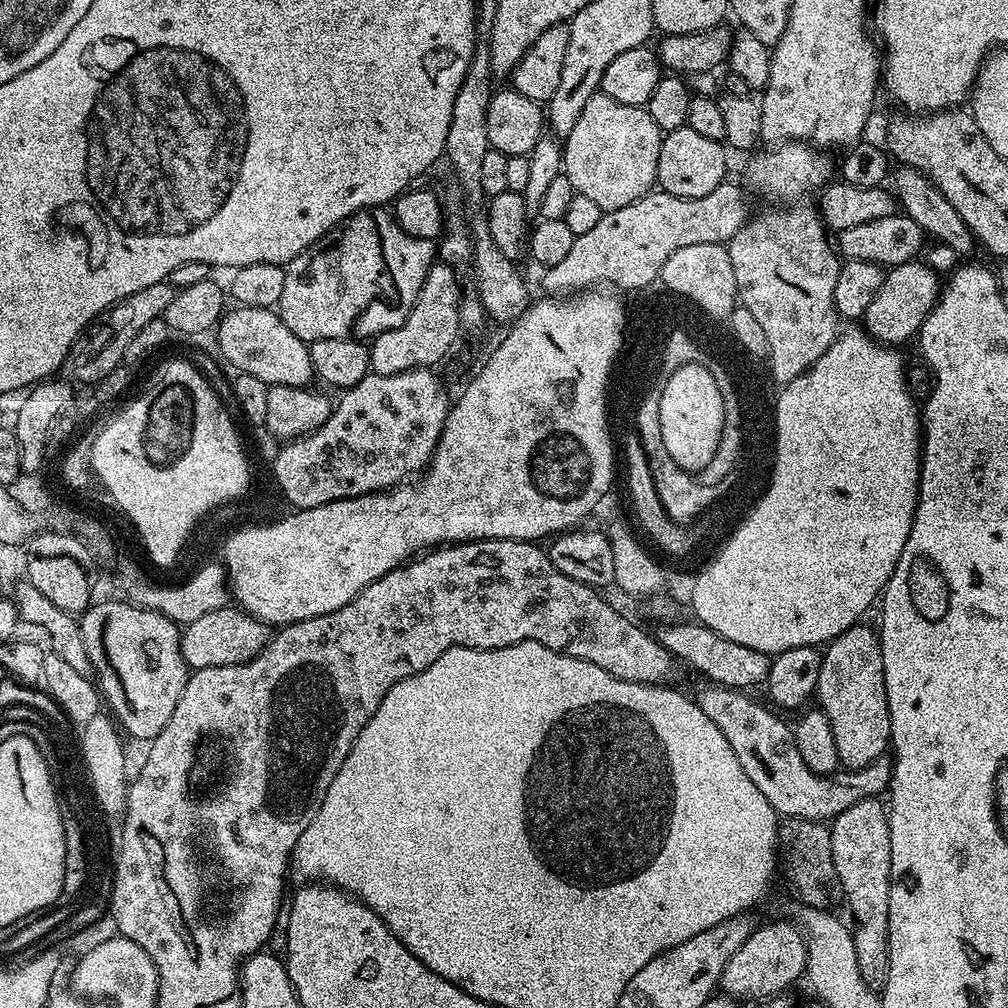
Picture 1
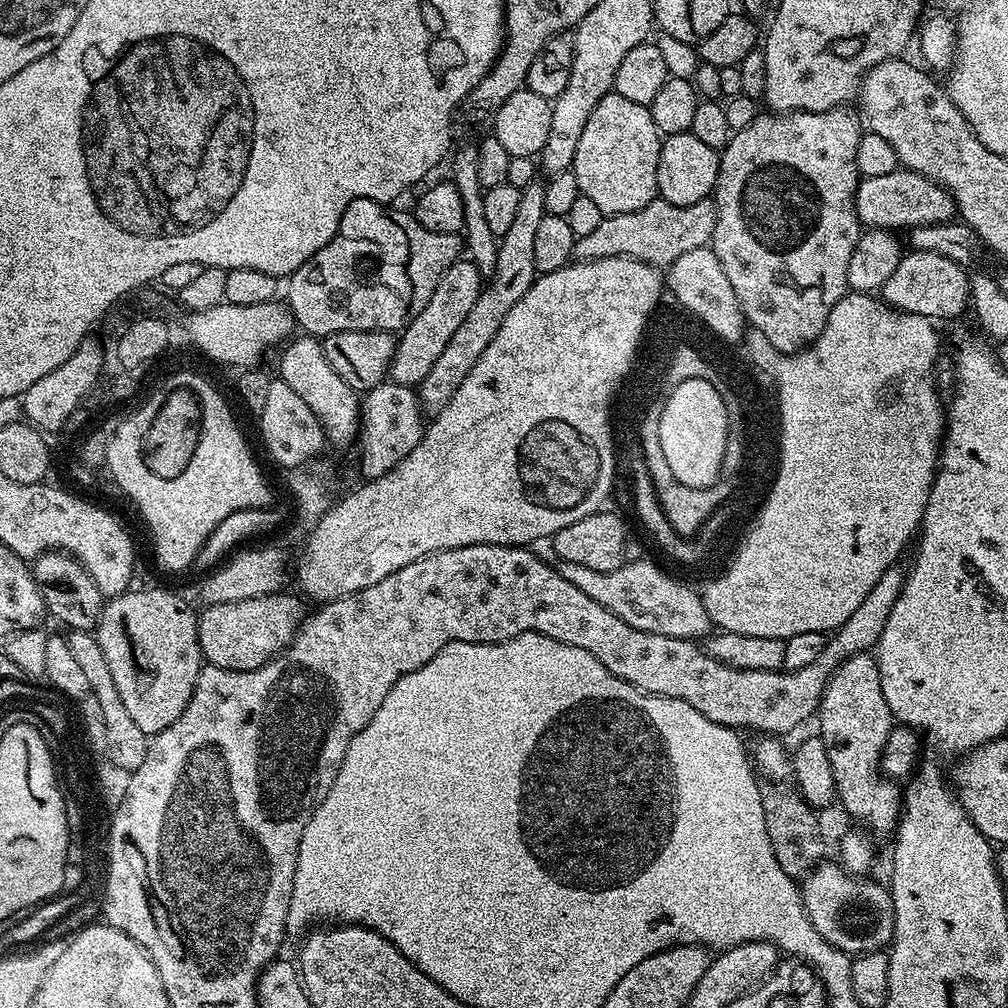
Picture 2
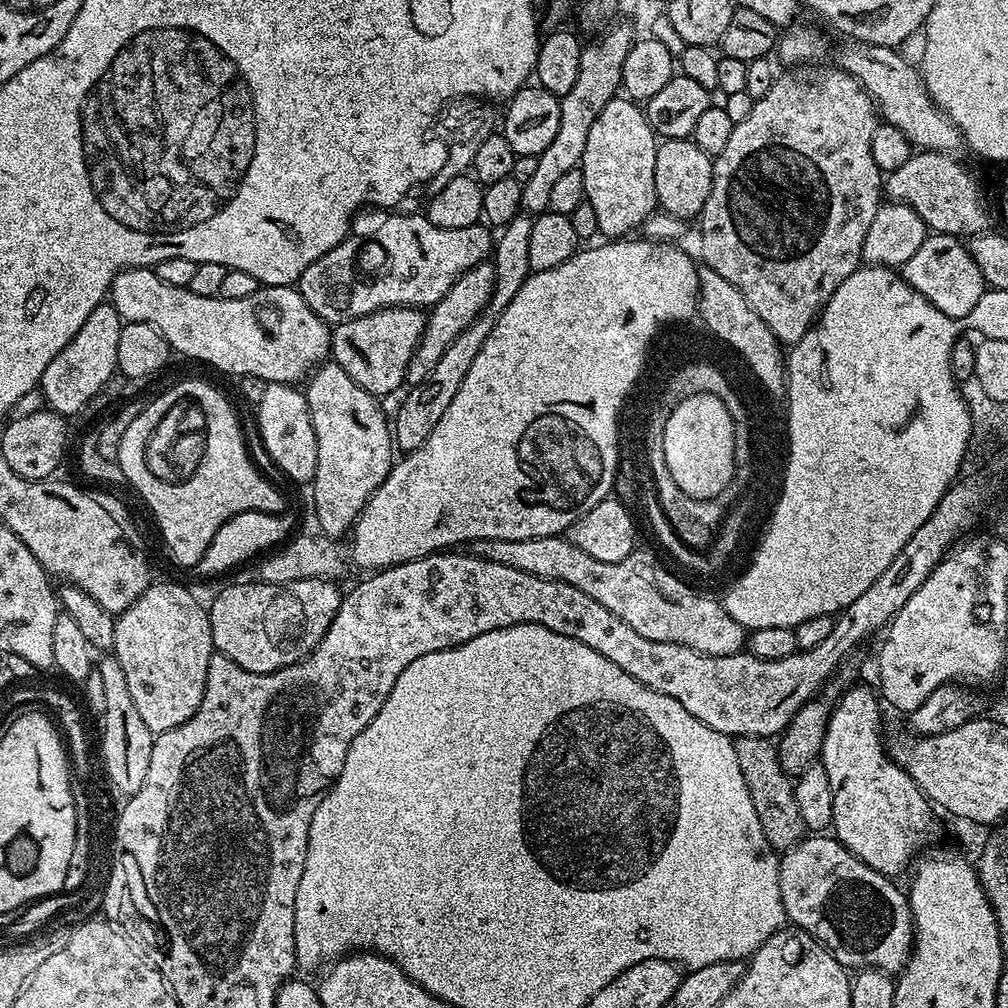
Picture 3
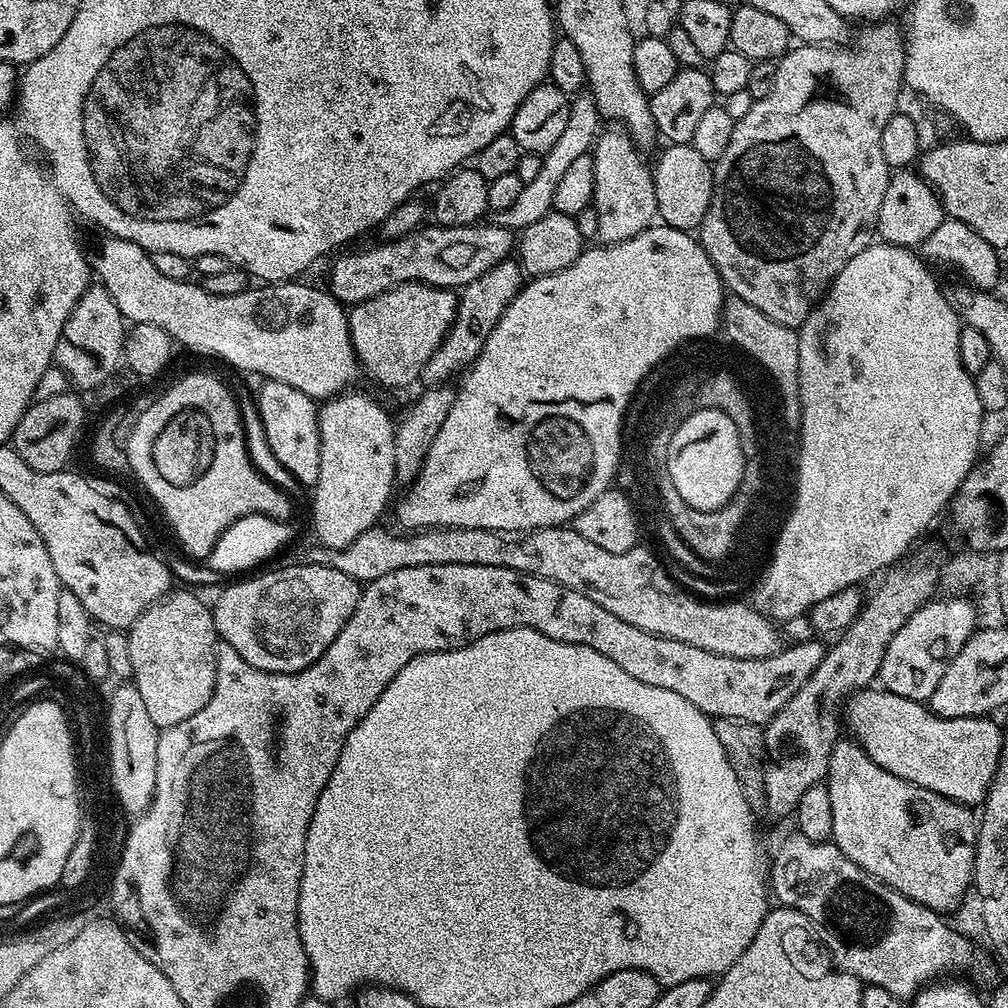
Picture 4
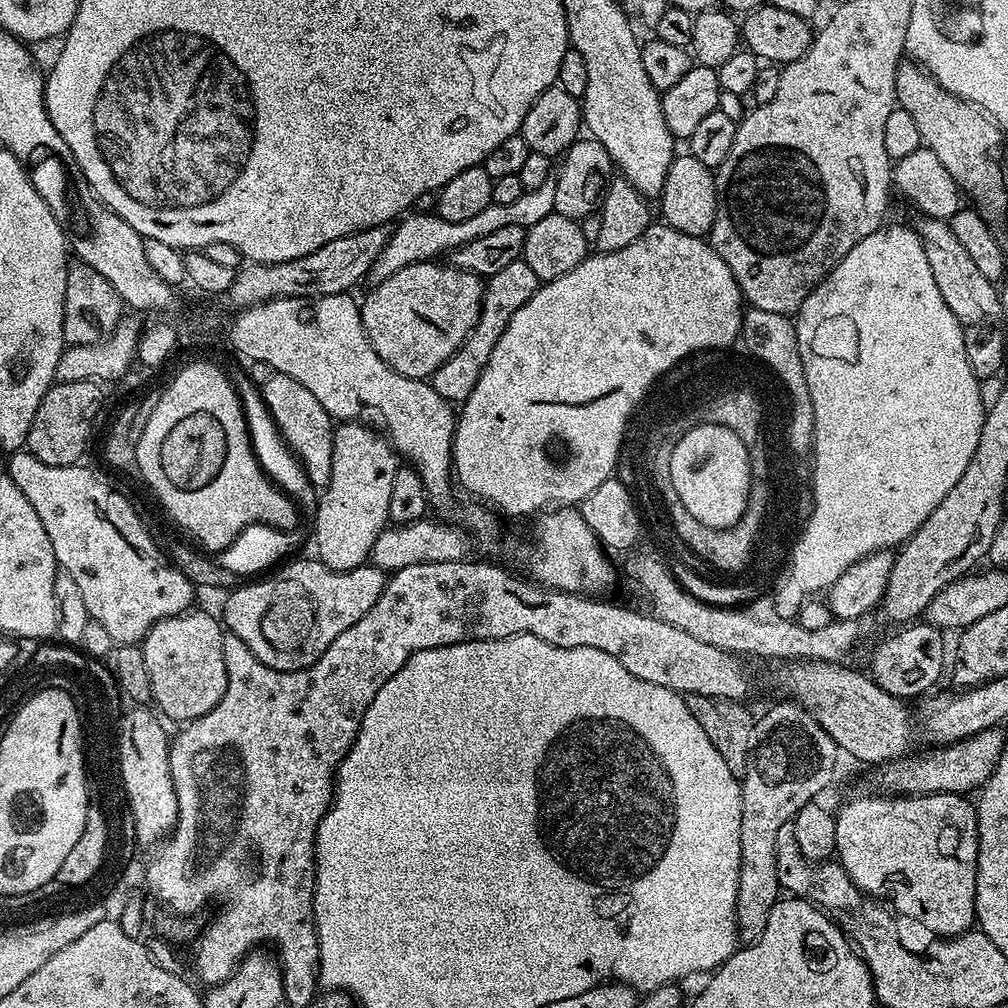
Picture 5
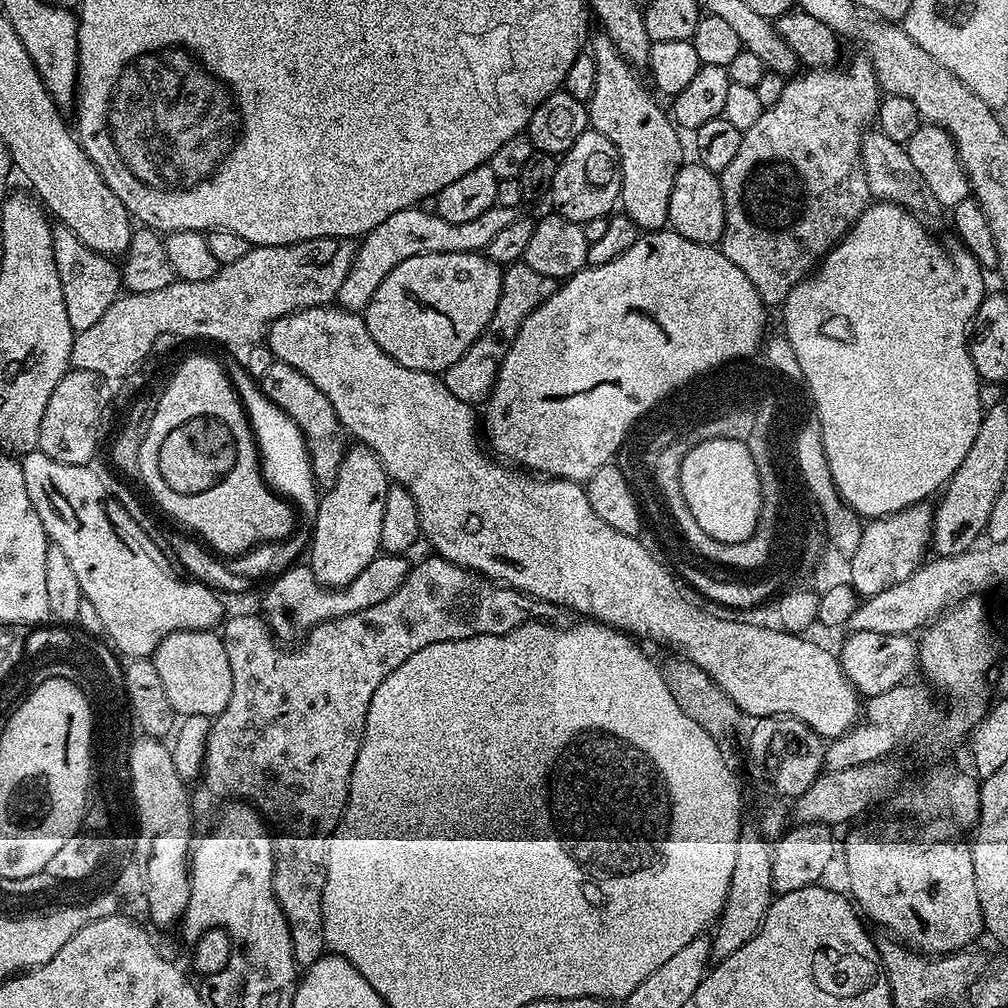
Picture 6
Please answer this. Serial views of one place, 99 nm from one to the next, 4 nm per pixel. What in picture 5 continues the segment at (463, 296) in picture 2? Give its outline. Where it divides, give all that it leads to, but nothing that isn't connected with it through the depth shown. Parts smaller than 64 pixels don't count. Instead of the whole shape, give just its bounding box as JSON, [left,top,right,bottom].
[430,258,541,406]

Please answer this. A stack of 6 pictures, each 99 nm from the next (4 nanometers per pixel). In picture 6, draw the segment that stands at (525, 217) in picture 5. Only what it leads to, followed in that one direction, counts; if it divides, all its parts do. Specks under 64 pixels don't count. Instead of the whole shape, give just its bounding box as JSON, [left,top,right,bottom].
[338,204,518,313]

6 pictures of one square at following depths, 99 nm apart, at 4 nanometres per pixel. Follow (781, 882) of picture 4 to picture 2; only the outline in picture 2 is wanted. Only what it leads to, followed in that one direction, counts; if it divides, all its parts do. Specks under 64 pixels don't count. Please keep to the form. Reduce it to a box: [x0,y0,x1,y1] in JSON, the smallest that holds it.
[803,862,894,954]

